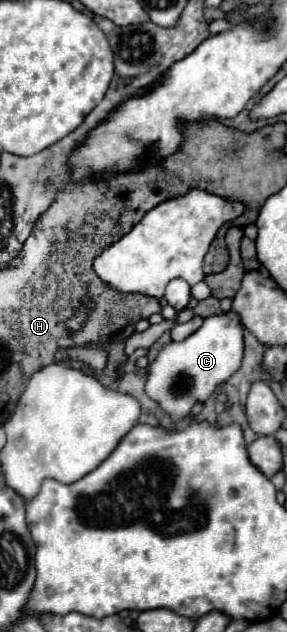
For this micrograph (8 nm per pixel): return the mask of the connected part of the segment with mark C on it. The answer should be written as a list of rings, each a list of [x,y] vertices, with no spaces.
[[[229,313],[211,315],[201,329],[183,341],[167,343],[147,367],[145,393],[171,417],[173,423],[185,419],[195,403],[207,401],[239,367],[243,359],[243,325],[239,317]]]

